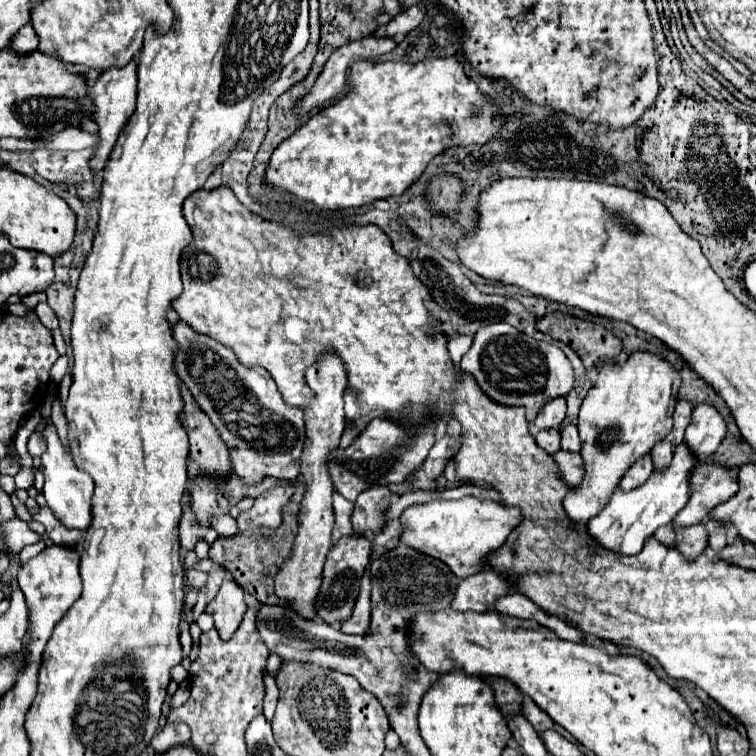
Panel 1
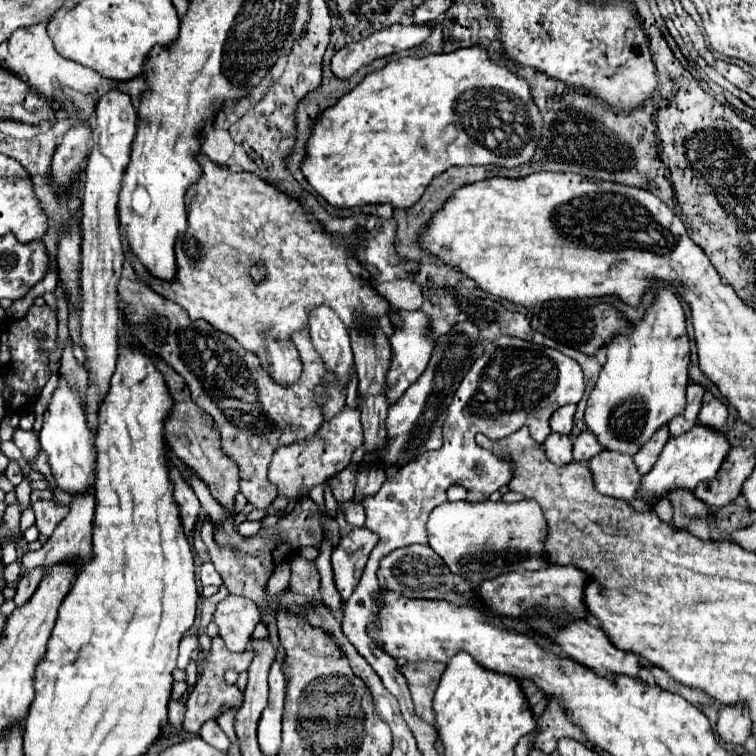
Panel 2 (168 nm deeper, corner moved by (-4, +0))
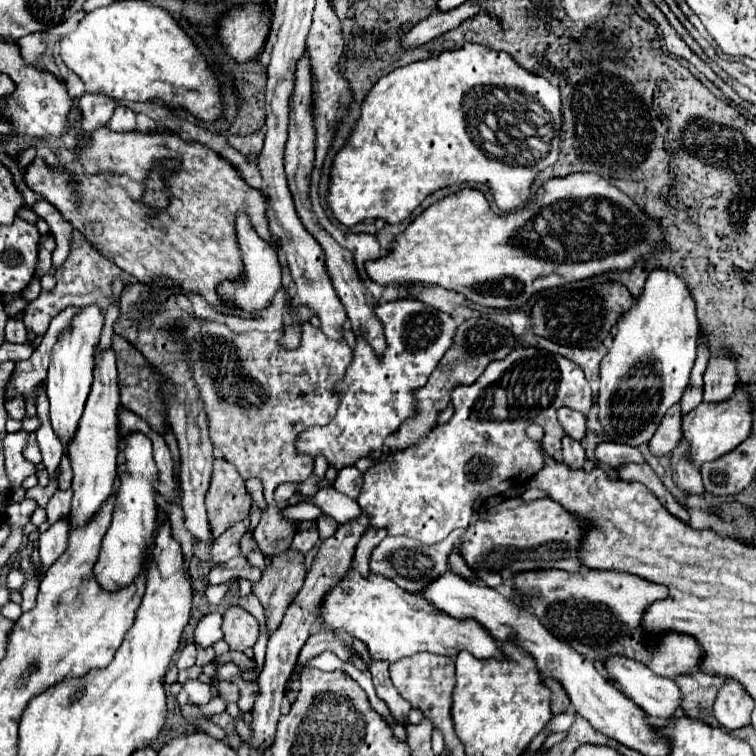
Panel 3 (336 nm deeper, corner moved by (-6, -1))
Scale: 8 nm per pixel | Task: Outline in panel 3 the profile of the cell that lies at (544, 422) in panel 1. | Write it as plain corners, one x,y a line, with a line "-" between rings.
561,408
561,410
557,410
557,418
559,418
559,424
563,426
565,434
571,436
573,440
581,440
585,436
585,430
587,430
585,414
569,410
569,408

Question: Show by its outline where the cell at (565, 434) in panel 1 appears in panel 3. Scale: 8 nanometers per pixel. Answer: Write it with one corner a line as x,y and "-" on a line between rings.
601,442
595,448
595,458
599,464
605,464
609,468
617,468
625,462
643,462
643,454
627,444
617,442

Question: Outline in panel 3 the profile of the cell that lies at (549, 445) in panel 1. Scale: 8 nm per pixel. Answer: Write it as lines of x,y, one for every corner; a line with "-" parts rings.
565,436
563,438
563,464
569,466
571,470
577,470
583,466
583,460
585,460
583,446
577,440

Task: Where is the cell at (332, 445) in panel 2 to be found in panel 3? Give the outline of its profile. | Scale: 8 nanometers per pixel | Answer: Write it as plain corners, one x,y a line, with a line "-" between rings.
415,300
381,304
375,314
383,322
387,338
383,358
377,358
371,346
367,346
363,338
357,338
355,356
349,364
345,380
335,386
335,392
341,394
341,406
335,418
327,426
313,426
301,432
295,440
295,450
299,454
307,454
311,458
325,456
329,466
335,470
351,466
359,458
381,450
385,438
393,434
407,416
415,414
411,390
425,386
437,362
451,346
457,330
449,314

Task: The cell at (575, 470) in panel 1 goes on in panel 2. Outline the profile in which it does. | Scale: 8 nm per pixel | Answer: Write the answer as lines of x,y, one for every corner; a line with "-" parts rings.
603,451
589,461
589,469
593,473
593,481
599,493
625,501
635,501
641,475
635,469
633,457

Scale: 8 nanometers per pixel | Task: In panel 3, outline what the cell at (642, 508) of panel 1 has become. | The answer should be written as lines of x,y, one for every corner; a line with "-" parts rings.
741,390
731,400
721,404
699,404
693,412
683,416
683,440
689,444
687,460
701,470
709,460
717,460
735,450
751,434
751,406

